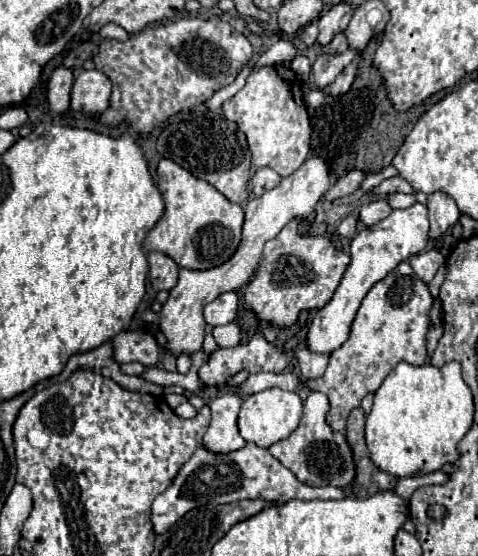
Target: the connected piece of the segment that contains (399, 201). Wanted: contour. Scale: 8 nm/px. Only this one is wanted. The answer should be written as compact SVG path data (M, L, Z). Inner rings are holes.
M391 194L391 196L387 196L387 202L391 204L391 208L409 208L417 200L413 194Z

